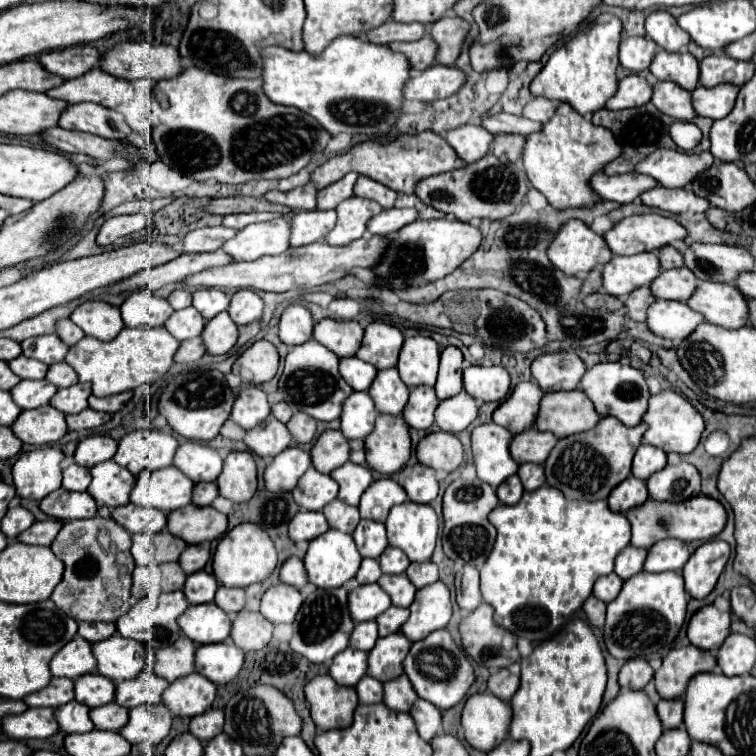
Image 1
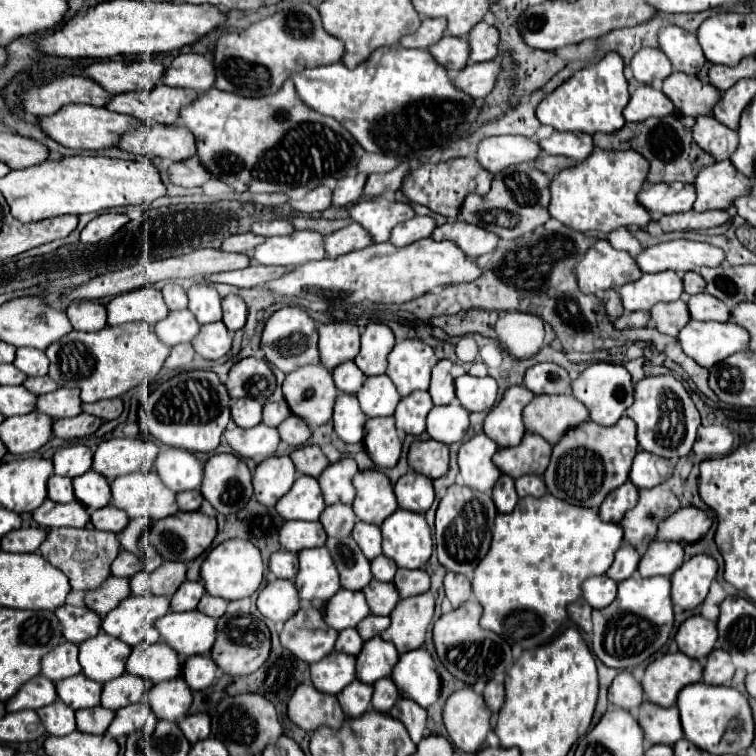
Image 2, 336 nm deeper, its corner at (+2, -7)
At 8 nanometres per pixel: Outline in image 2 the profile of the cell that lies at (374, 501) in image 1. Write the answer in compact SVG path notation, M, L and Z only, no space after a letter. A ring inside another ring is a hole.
M378 469L358 471L358 475L354 475L354 487L356 497L352 509L360 521L382 525L384 519L398 509L392 483Z

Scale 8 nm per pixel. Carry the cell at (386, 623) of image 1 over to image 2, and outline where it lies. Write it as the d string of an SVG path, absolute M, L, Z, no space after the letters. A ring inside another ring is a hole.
M368 615L366 619L362 619L362 623L358 623L356 631L360 633L360 637L364 641L380 635L386 627L390 625L390 619L388 617L378 617L378 615Z

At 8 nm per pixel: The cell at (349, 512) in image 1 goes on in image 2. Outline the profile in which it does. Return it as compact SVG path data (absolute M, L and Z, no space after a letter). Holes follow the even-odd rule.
M336 503L336 505L328 505L322 511L320 523L328 533L328 537L348 537L356 523L356 515L350 505Z

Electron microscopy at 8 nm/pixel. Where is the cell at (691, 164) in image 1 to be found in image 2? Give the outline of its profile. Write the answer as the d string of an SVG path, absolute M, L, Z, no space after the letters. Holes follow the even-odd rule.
M728 159L702 169L694 185L698 191L694 211L728 209L732 207L734 199L742 195L750 195L750 187L752 187L750 179L746 179L746 175L736 171Z

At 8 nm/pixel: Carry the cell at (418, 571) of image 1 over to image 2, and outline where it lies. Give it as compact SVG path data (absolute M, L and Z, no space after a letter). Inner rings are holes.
M398 569L394 577L394 585L398 589L400 599L412 597L412 595L422 595L430 589L430 577L422 569Z

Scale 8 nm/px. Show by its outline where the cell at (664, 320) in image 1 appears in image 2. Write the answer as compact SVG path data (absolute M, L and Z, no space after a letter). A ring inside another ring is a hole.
M690 321L678 335L678 341L688 357L692 357L702 367L710 369L714 363L720 363L720 359L726 359L738 351L748 349L746 343L750 341L750 333L744 327L738 327L736 323L718 323L718 321Z

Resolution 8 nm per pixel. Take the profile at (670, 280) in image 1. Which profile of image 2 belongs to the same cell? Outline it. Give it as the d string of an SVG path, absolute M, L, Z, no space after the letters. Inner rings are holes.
M708 293L692 295L688 299L688 309L692 319L696 321L720 321L720 323L730 321L730 307L726 307L722 301L714 299Z

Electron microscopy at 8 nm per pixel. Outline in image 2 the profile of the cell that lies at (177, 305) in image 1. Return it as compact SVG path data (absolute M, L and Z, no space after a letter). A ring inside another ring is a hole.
M166 283L164 289L162 289L162 295L164 295L164 301L166 301L168 309L172 309L172 311L188 307L186 291L178 283Z

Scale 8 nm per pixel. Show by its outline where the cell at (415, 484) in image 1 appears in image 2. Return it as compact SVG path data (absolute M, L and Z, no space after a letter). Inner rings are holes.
M408 471L396 481L394 493L396 493L398 505L414 513L426 513L434 503L432 479L426 479L426 475L416 471Z

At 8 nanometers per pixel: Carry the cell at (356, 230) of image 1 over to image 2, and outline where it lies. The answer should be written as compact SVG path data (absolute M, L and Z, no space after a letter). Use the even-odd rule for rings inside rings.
M386 197L364 199L350 209L350 217L360 223L376 243L384 243L390 239L390 231L416 213L410 203L404 201L388 201Z

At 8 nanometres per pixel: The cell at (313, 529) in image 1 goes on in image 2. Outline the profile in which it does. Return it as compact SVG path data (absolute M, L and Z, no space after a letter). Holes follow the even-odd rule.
M286 521L280 529L280 545L292 553L300 553L308 547L322 547L324 543L326 531L318 521Z

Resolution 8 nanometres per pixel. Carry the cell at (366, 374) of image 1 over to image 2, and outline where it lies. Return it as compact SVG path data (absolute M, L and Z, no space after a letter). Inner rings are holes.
M346 361L346 363L338 365L338 367L334 369L332 377L334 377L334 383L336 383L336 387L338 387L340 391L352 393L352 395L358 393L358 389L362 387L362 383L364 383L364 379L366 379L366 375L362 375L362 371L356 367L354 361Z

